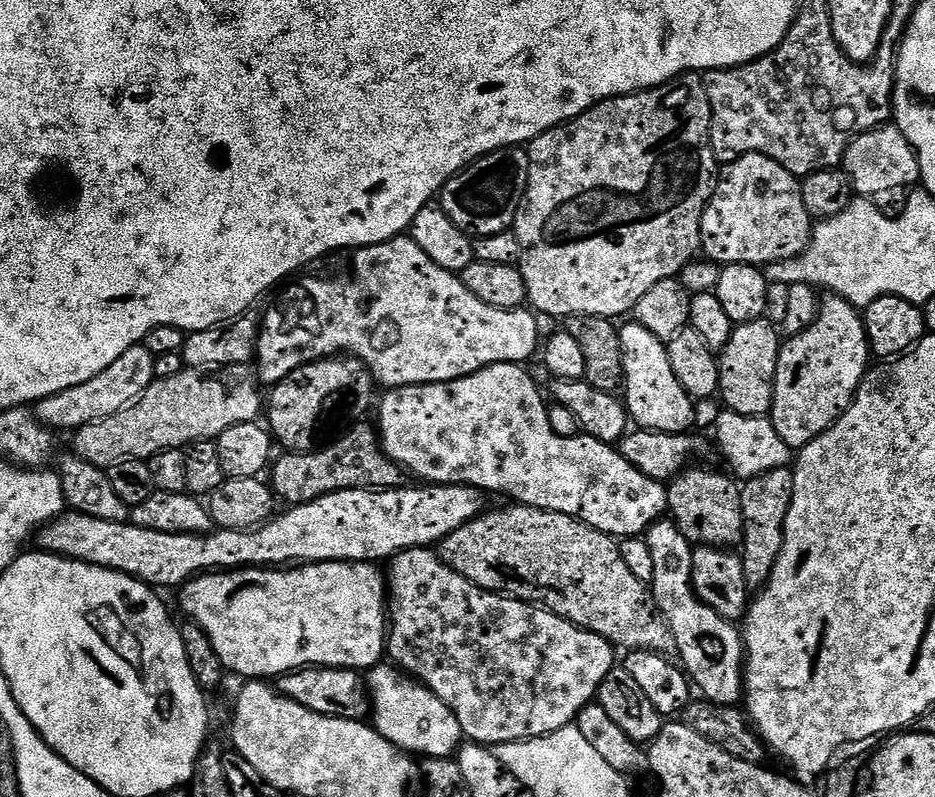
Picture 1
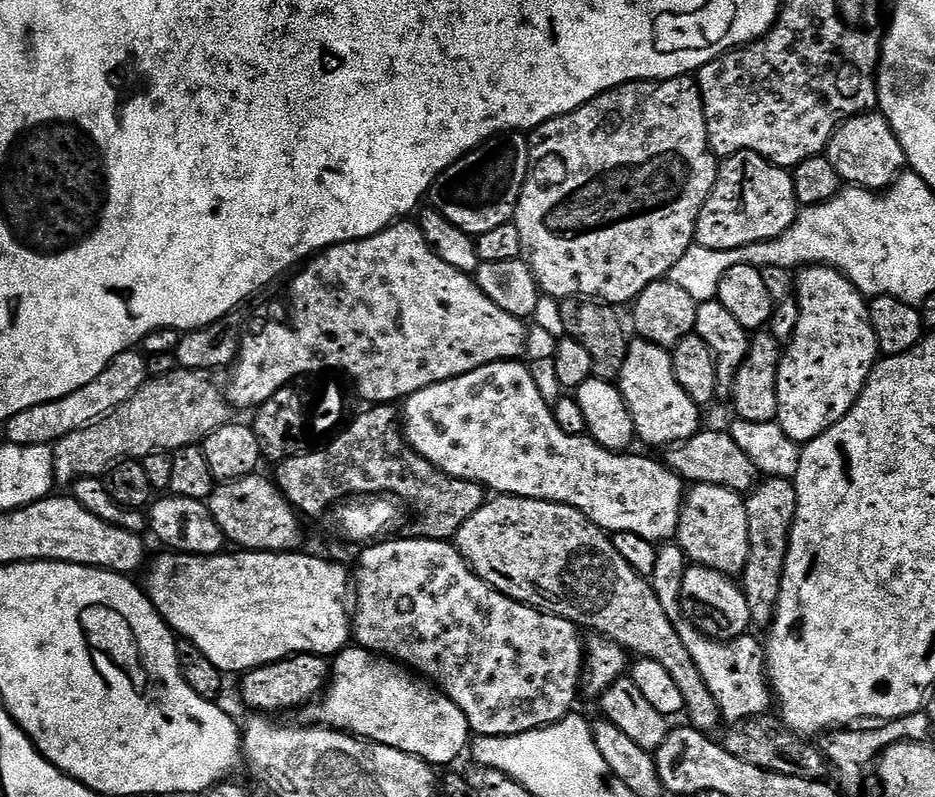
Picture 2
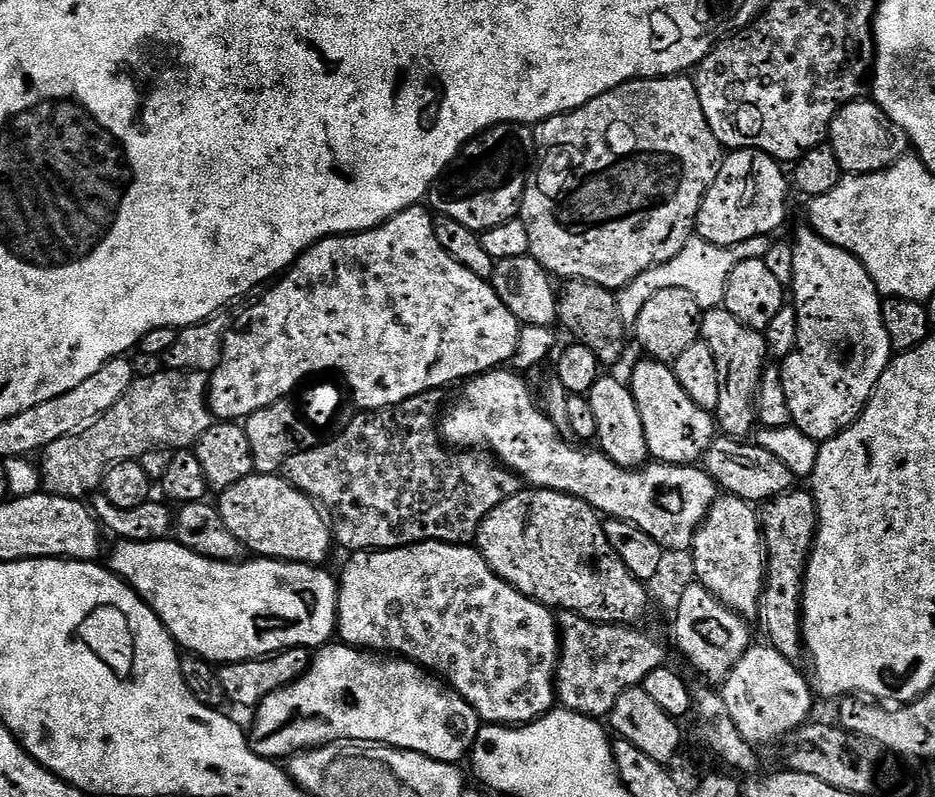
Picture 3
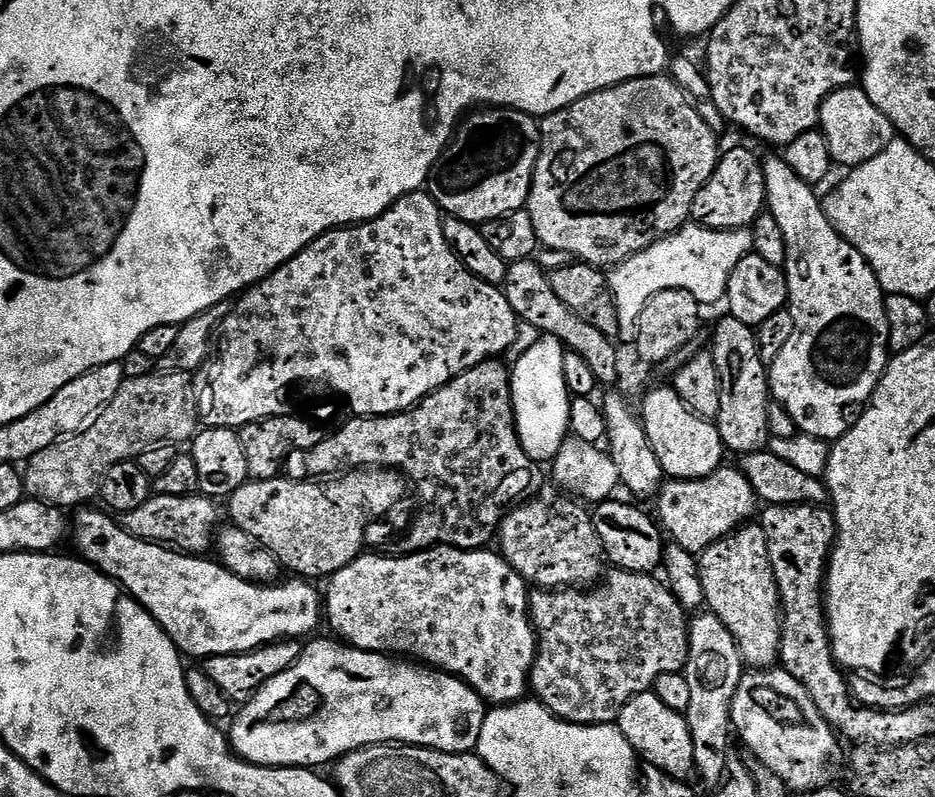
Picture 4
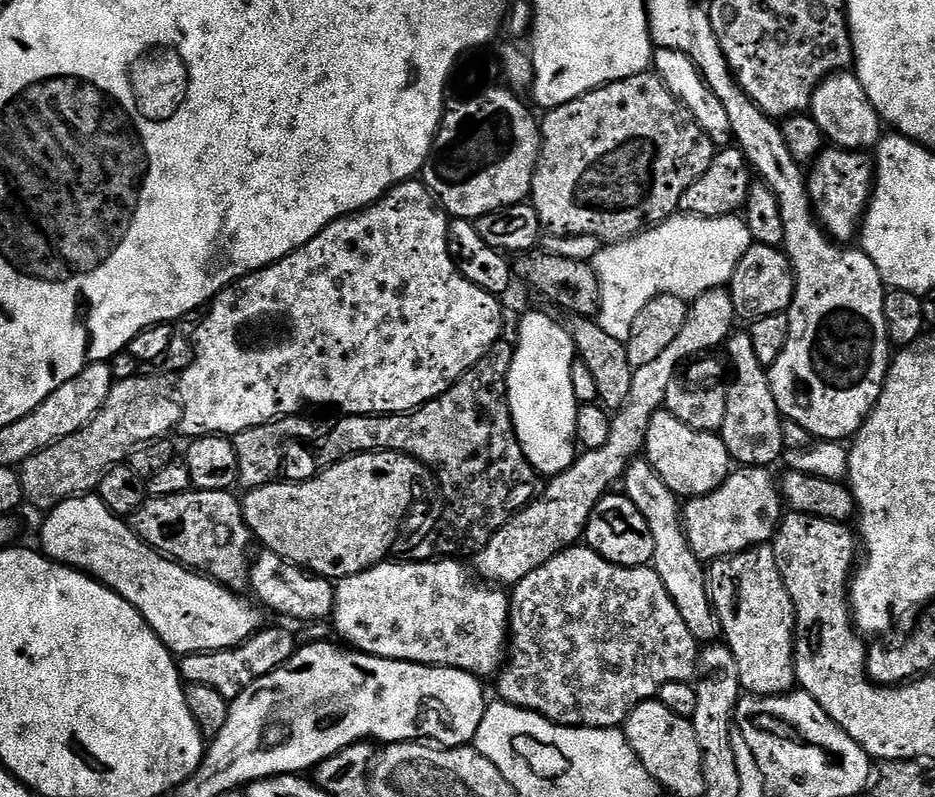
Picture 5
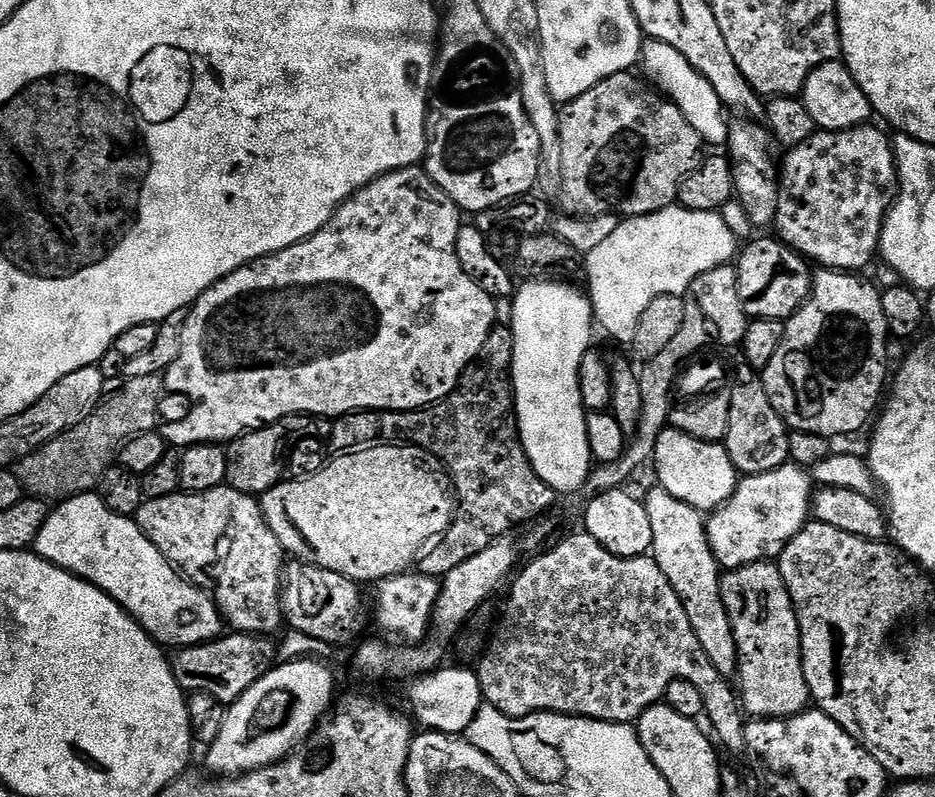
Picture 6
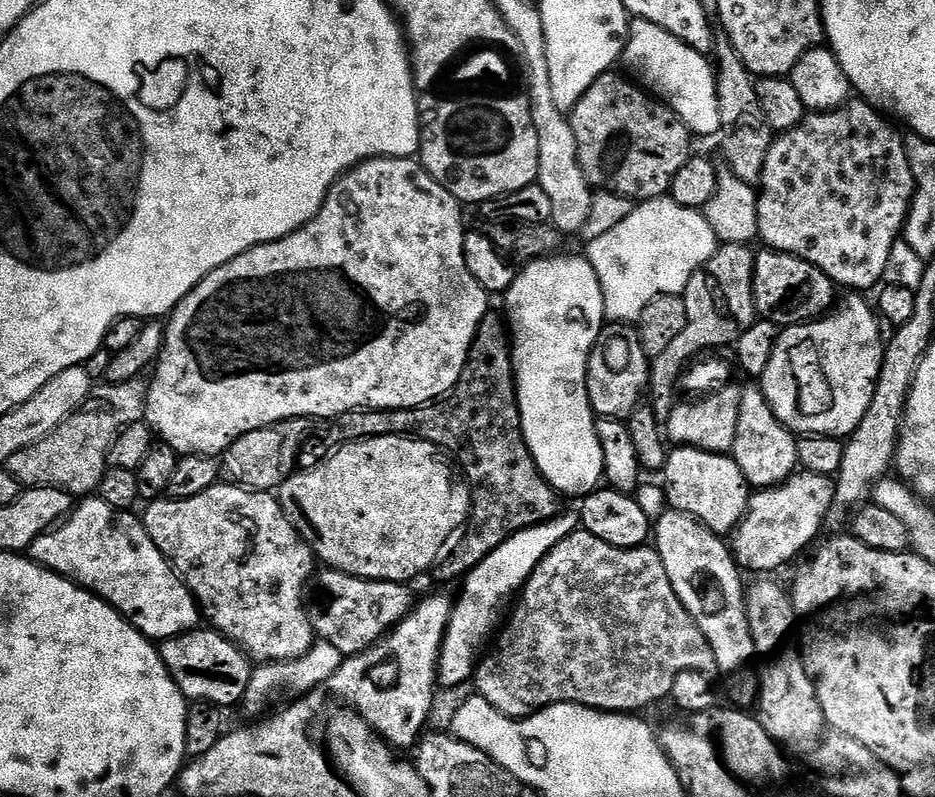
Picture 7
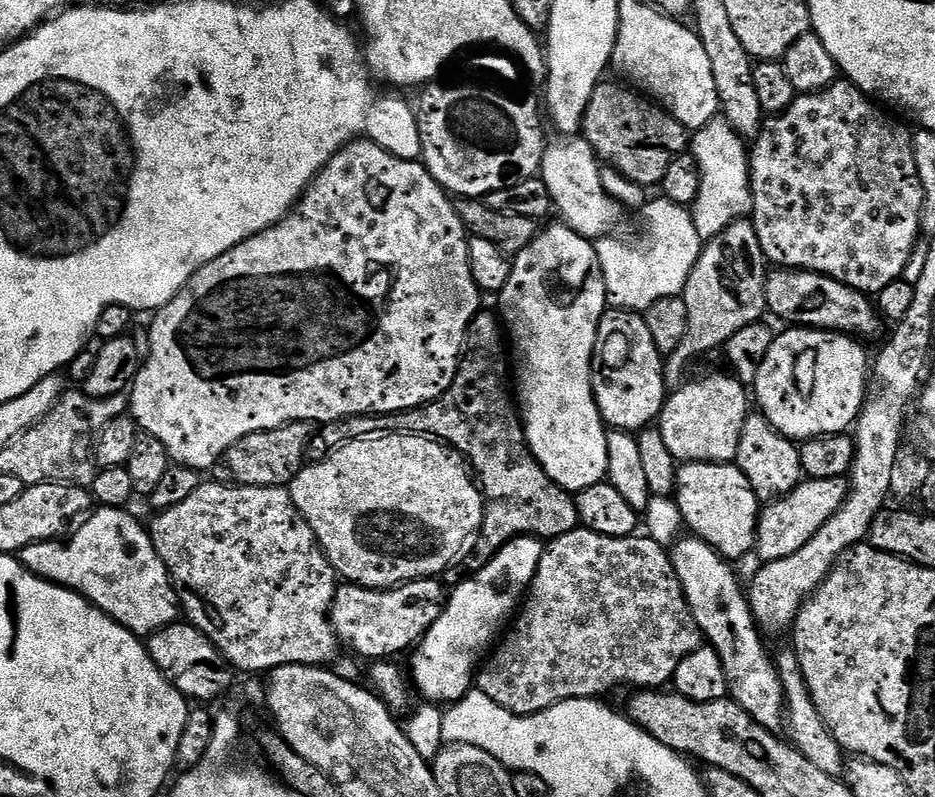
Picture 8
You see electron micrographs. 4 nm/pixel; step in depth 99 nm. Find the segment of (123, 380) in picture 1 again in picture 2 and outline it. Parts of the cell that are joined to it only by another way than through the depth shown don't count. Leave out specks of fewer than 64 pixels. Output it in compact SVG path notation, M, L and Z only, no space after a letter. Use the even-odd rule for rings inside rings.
M140 350L123 352L113 360L94 382L86 382L82 390L74 390L74 394L66 394L66 398L58 398L54 402L42 402L38 406L30 406L30 410L22 410L22 414L14 414L8 423L3 425L3 439L9 444L18 446L34 446L35 444L55 445L56 441L66 438L66 434L74 434L74 430L89 428L103 416L108 416L122 402L130 402L134 394L149 379L148 362L145 353Z

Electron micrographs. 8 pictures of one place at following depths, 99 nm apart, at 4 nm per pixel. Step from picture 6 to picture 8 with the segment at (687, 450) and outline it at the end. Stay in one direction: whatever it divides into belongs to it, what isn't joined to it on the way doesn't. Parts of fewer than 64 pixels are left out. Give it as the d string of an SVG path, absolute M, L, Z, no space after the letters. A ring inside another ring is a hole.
M735 462L681 463L676 470L674 499L684 519L685 529L695 539L709 544L725 560L737 562L755 549L756 521L760 519L762 502L754 494L746 474L742 474Z

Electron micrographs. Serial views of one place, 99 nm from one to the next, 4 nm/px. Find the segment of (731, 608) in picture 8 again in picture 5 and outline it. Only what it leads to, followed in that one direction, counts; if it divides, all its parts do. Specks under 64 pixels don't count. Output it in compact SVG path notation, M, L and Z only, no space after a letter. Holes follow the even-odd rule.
M637 458L624 472L622 481L623 495L628 497L638 510L642 510L642 518L650 526L650 534L654 534L654 558L651 567L656 569L658 578L662 578L662 586L674 598L674 606L678 606L678 614L686 618L686 626L690 626L690 634L698 642L716 642L721 639L720 619L712 606L712 597L708 595L708 581L705 565L692 552L688 544L688 536L682 527L682 504L678 497L658 478L658 470L647 458Z

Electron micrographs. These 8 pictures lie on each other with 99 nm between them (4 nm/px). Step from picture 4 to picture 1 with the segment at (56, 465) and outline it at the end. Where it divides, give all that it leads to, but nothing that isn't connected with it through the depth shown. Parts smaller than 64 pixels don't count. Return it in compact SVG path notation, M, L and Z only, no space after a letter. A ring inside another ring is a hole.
M235 364L215 370L185 367L183 372L174 374L174 378L153 380L136 403L118 410L118 414L110 414L110 418L102 418L98 422L90 422L86 426L75 429L75 455L81 460L90 462L95 468L107 470L118 466L118 462L149 461L162 450L185 449L199 440L215 440L226 430L230 430L230 426L251 424L261 419L262 392L260 396L260 391L262 385L256 375L255 367L247 364Z

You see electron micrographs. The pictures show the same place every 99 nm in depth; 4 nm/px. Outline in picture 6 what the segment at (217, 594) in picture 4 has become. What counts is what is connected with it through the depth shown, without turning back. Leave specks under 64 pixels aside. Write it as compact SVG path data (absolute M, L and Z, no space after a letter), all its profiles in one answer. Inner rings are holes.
M81 494L59 501L49 511L42 530L38 530L34 551L46 562L72 572L79 580L93 584L98 590L114 598L114 602L122 605L161 646L169 644L172 650L179 650L204 644L221 635L222 617L216 609L215 599L173 568L171 562L158 550L158 546L154 546L154 542L150 542L150 538L142 534L133 517L114 514L114 510L110 510L98 494Z

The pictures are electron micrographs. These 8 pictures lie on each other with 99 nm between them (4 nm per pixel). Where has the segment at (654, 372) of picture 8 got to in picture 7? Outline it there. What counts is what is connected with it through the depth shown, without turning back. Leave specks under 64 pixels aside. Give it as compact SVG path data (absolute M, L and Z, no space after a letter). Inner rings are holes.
M605 323L588 359L588 397L592 411L605 420L627 421L635 408L641 407L649 391L650 358L642 350L640 333L635 327Z

